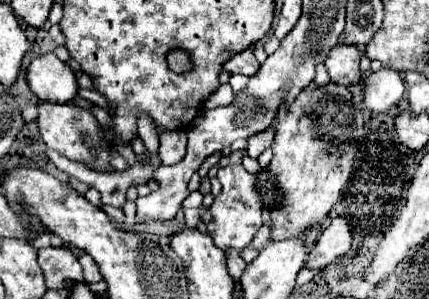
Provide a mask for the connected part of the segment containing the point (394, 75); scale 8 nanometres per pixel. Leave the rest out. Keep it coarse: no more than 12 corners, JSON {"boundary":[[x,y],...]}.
{"boundary":[[391,67],[369,73],[365,105],[375,113],[405,97],[403,77]]}

